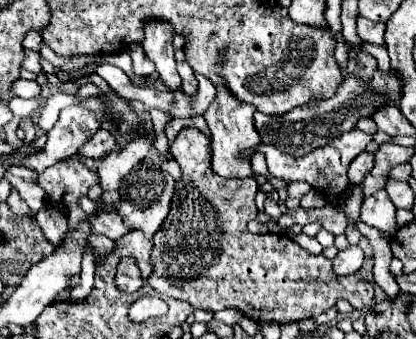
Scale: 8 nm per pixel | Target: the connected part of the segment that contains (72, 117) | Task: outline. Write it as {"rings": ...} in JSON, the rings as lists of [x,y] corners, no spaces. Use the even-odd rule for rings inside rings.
{"rings":[[[83,106],[63,108],[57,124],[47,132],[45,148],[37,154],[27,156],[19,166],[41,174],[47,166],[75,156],[77,150],[99,130],[101,122],[93,116],[93,112],[85,110]]]}

